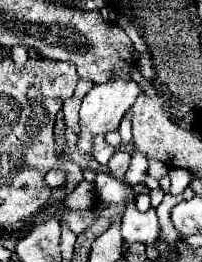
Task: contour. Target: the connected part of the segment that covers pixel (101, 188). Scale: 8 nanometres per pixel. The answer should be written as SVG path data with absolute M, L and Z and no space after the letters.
M96 172L96 194L100 198L100 202L108 202L108 204L118 204L118 202L128 202L128 198L134 198L132 188L122 184L120 180L112 178L112 174L108 172Z

